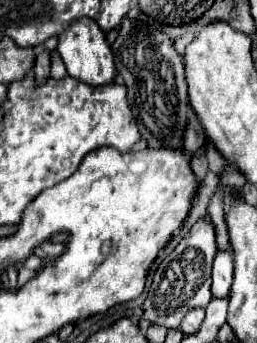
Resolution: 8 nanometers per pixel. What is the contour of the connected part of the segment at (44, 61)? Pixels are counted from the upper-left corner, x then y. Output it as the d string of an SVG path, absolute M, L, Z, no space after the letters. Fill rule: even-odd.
M41 51L37 57L35 57L35 67L33 67L35 72L37 85L42 85L45 79L49 77L49 51Z

